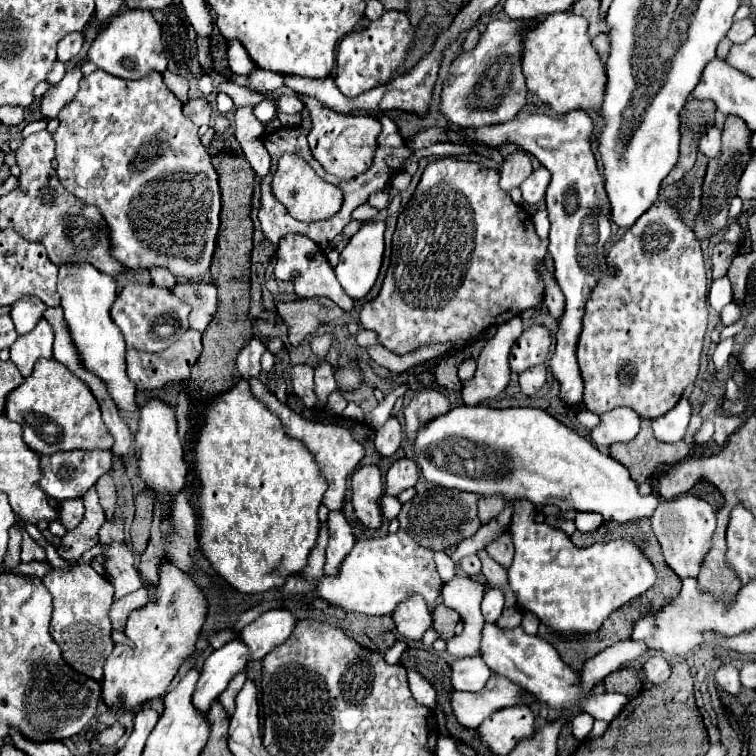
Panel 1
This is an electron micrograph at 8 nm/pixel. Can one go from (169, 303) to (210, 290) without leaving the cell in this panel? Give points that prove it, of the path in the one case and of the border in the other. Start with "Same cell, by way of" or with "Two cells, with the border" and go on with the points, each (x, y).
Two cells, with the border (172, 290), (174, 295), (177, 295), (180, 299), (191, 305), (191, 315), (189, 316), (191, 328)

